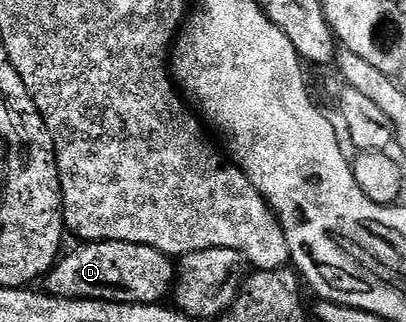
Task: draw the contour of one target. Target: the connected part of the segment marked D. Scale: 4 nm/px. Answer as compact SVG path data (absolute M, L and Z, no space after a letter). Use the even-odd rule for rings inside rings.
M86 241L75 251L67 250L45 276L45 294L58 299L95 299L109 303L148 303L158 305L164 295L169 296L176 278L176 263L173 258L160 249L148 245L136 245L128 241Z

